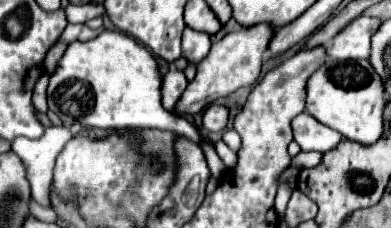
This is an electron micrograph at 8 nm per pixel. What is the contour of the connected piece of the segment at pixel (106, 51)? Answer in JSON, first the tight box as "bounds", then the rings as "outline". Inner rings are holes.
{"bounds":[47,30,197,142],"outline":[[[103,30],[87,42],[71,42],[59,60],[47,86],[49,110],[71,126],[81,122],[89,128],[159,128],[181,132],[197,142],[197,130],[183,118],[173,118],[161,106],[161,76],[155,58],[145,46],[123,32]]]}

